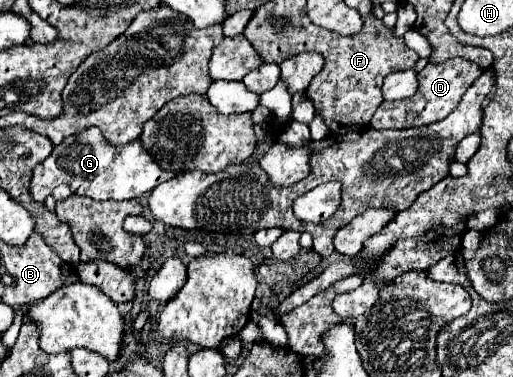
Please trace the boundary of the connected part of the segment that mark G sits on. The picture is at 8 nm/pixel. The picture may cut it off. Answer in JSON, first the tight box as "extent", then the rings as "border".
{"extent":[30,126,172,204],"border":[[[90,126],[80,134],[64,138],[58,146],[54,146],[52,154],[44,160],[44,164],[34,166],[30,192],[38,204],[44,204],[58,184],[70,184],[74,194],[88,196],[94,200],[132,200],[152,190],[160,182],[170,180],[172,176],[172,172],[162,170],[152,160],[152,156],[140,146],[138,140],[114,146],[102,136],[100,128]]]}

